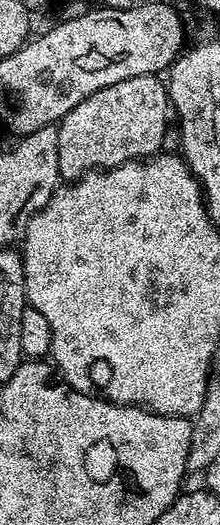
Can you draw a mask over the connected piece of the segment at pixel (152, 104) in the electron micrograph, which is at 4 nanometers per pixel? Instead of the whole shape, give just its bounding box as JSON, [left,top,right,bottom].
[57,75,169,181]

